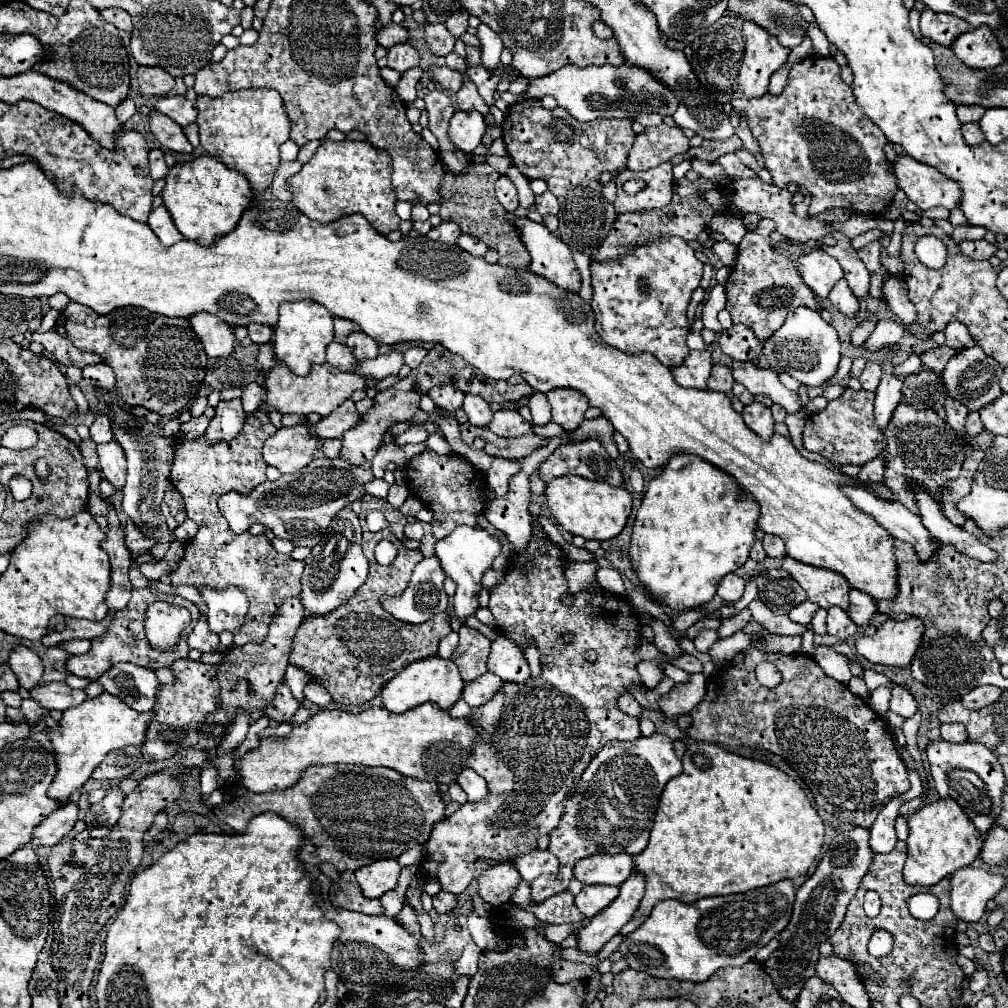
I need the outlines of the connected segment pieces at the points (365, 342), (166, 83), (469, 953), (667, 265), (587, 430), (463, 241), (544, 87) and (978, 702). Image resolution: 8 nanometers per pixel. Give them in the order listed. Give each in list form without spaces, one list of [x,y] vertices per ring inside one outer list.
[[[353,332],[347,338],[347,348],[359,360],[371,360],[379,354],[379,344],[371,336],[367,336],[365,332]]]
[[[139,66],[137,80],[145,96],[165,96],[175,86],[175,80],[171,74],[153,66]]]
[[[469,942],[461,954],[461,958],[457,960],[457,966],[455,966],[455,976],[467,976],[467,978],[473,978],[475,972],[477,972],[477,958],[479,958],[481,950],[477,948],[475,942]]]
[[[661,236],[647,246],[639,246],[629,254],[623,254],[613,260],[591,262],[591,284],[593,284],[593,312],[595,312],[595,330],[601,340],[621,352],[639,354],[651,352],[665,366],[679,366],[689,354],[685,338],[689,334],[687,326],[687,306],[691,302],[693,290],[699,288],[703,276],[703,264],[697,260],[695,250],[681,238]]]
[[[603,416],[597,418],[597,420],[585,420],[571,436],[573,436],[573,438],[597,436],[599,442],[605,446],[607,454],[609,454],[613,460],[619,458],[619,450],[617,450],[613,438],[611,438],[611,436],[613,436],[613,426],[611,426],[611,422],[607,422],[607,418],[603,418]]]
[[[461,234],[461,236],[457,238],[457,244],[459,244],[463,250],[467,250],[469,254],[473,254],[473,256],[485,256],[485,252],[487,252],[487,244],[481,242],[481,240],[475,238],[475,236],[469,236],[469,234]]]
[[[625,62],[623,66],[563,66],[561,70],[535,78],[529,82],[529,90],[523,94],[523,98],[543,98],[543,96],[555,96],[559,106],[567,108],[569,114],[581,122],[589,122],[595,118],[635,118],[639,112],[655,112],[661,116],[673,116],[679,100],[675,98],[673,90],[667,90],[667,86],[659,84],[657,78],[639,66],[631,66]]]
[[[979,686],[979,688],[971,690],[971,692],[967,692],[967,694],[961,698],[961,702],[963,702],[965,708],[979,710],[979,708],[983,708],[983,706],[989,706],[989,704],[997,702],[999,696],[1001,696],[1001,692],[1003,692],[1003,690],[999,690],[997,686]]]

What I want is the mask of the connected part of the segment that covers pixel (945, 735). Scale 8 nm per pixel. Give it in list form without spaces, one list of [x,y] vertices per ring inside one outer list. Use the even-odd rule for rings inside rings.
[[[941,724],[941,738],[947,742],[965,742],[967,728],[963,724]]]

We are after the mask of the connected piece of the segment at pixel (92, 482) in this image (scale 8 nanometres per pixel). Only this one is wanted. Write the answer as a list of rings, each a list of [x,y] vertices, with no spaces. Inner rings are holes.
[[[89,470],[89,491],[94,492],[102,497],[108,504],[111,504],[111,499],[101,493],[99,489],[102,475],[97,470]]]

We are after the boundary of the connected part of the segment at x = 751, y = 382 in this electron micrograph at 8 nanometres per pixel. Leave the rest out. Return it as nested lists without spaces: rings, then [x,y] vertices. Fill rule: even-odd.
[[[731,362],[731,374],[735,382],[743,384],[751,394],[763,394],[769,396],[775,404],[781,404],[787,412],[797,412],[801,408],[801,400],[797,392],[787,390],[779,378],[777,372],[767,368],[755,368],[753,362]]]

